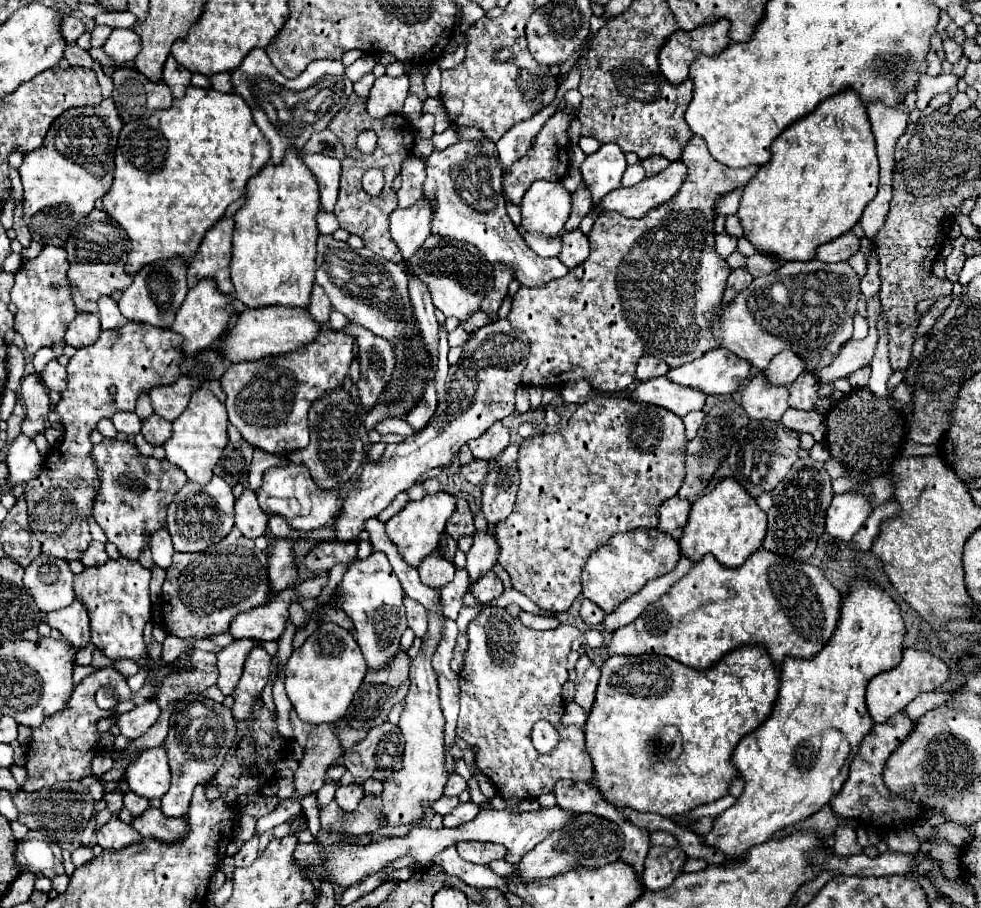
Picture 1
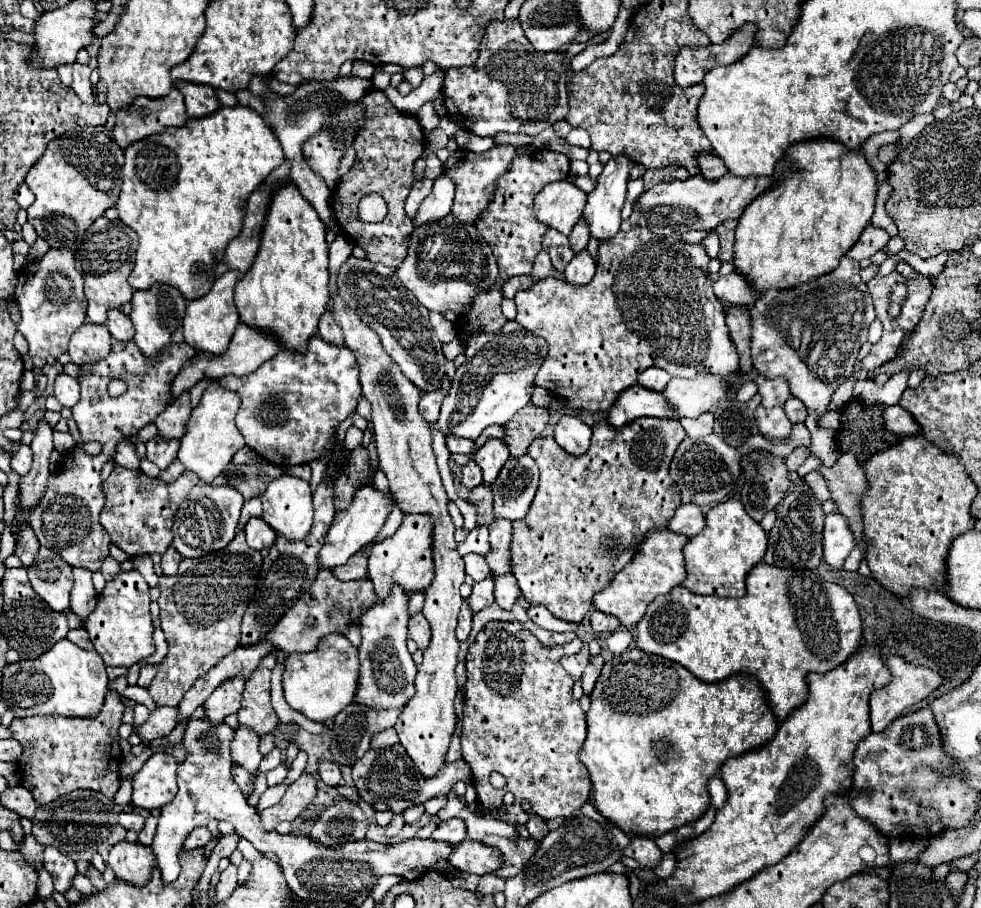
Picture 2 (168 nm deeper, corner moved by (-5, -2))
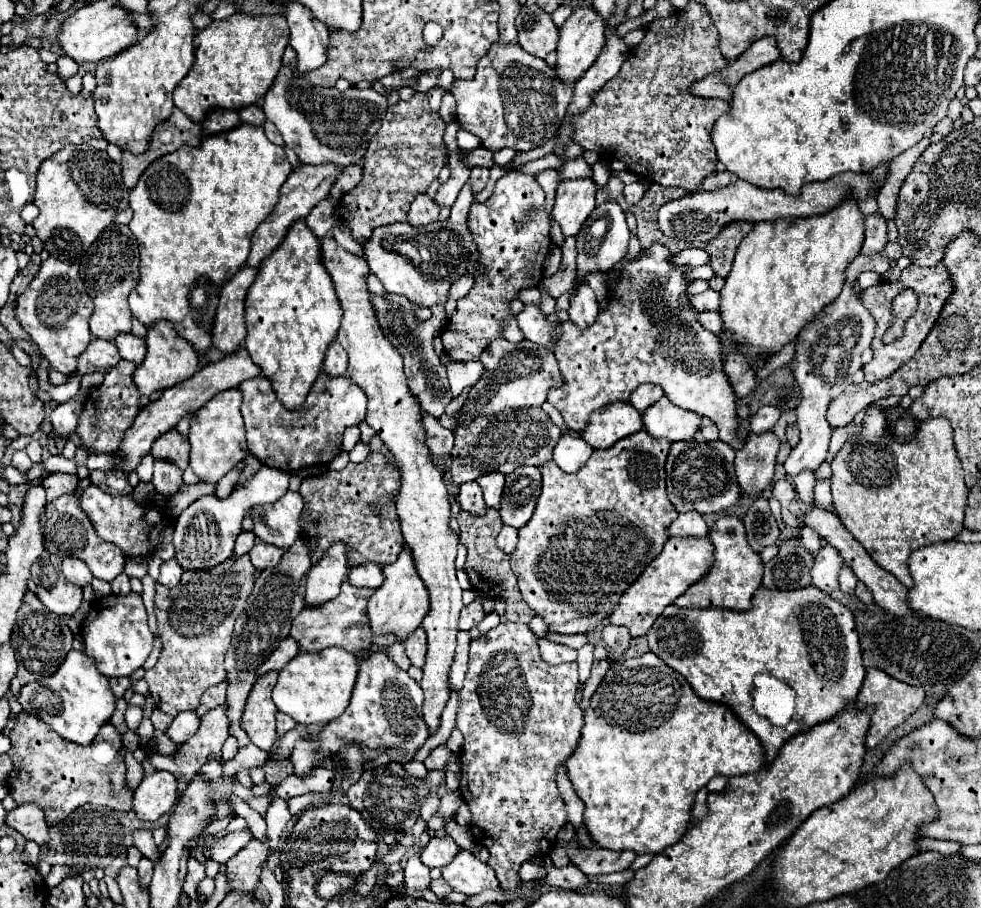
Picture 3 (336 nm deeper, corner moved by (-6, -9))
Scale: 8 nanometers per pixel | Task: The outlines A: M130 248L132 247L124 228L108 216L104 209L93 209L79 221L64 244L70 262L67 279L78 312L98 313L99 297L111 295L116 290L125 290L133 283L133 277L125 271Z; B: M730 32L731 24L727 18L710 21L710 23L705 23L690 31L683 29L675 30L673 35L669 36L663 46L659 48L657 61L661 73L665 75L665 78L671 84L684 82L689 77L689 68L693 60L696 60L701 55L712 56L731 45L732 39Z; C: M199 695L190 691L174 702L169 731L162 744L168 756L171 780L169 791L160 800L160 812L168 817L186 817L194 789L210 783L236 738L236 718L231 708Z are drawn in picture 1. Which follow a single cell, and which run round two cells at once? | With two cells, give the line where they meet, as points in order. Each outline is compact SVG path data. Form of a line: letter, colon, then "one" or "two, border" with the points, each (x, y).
A: one
B: one
C: one

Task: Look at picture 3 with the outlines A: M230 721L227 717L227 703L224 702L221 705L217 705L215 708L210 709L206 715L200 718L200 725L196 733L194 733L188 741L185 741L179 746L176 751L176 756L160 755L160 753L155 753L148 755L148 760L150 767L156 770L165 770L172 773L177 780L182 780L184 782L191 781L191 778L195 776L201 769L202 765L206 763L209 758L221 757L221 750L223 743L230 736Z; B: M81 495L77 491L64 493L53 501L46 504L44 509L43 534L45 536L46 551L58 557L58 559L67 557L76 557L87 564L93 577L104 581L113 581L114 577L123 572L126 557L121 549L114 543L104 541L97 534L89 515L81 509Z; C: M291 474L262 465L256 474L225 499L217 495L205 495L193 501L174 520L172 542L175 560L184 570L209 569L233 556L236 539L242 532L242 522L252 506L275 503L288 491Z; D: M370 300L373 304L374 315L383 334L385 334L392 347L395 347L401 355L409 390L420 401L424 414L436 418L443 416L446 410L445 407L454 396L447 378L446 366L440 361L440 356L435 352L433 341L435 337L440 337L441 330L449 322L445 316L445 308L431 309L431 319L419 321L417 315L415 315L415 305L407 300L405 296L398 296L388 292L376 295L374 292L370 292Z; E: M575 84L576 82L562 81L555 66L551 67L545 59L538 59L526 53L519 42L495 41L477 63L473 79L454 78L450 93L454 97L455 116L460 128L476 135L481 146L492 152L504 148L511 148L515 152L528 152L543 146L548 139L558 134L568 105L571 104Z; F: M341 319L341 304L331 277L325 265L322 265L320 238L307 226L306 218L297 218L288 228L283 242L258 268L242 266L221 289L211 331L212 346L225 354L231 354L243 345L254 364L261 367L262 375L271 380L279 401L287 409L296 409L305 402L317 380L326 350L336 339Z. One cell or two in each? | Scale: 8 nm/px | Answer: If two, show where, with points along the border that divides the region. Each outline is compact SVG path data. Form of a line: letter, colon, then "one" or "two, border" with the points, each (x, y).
A: one
B: one
C: one
D: one
E: one
F: two, border (258, 268), (254, 281), (248, 287), (244, 298), (243, 315), (246, 332), (243, 344)

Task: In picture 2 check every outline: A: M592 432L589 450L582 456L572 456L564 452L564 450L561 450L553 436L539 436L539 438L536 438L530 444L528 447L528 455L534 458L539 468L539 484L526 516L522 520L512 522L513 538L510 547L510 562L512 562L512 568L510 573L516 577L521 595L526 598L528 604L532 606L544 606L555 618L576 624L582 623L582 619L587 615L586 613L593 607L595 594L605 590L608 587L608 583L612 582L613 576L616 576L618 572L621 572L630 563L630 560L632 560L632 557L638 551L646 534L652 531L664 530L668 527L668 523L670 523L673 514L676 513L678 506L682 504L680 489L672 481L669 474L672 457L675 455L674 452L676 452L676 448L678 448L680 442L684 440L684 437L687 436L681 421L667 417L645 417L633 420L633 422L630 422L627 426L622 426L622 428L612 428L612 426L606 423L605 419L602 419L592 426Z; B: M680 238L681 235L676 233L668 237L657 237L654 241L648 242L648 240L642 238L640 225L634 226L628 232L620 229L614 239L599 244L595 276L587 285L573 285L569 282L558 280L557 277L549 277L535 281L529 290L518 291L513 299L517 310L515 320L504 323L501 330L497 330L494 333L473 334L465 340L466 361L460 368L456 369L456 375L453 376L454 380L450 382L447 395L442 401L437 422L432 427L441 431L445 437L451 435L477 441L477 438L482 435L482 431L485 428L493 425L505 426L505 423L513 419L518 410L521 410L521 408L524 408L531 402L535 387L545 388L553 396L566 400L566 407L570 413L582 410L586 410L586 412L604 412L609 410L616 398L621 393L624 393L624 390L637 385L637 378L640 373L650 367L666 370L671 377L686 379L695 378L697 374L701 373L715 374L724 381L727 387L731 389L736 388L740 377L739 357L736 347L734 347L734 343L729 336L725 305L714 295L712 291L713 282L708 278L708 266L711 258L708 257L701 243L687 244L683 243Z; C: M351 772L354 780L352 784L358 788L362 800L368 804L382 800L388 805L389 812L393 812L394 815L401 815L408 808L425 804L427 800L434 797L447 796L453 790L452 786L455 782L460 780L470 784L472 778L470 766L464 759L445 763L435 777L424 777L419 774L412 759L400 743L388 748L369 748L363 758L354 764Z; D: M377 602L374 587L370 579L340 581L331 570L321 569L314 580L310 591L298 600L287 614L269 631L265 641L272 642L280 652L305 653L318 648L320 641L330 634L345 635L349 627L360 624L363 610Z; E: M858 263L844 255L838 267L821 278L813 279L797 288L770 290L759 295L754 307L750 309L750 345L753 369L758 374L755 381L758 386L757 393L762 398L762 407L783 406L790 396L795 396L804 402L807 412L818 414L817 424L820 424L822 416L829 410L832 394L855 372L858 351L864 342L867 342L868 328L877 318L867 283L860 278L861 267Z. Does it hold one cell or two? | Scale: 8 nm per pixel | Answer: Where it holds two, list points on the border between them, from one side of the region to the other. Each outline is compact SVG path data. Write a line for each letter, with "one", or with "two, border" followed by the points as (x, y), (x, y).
A: one
B: two, border (514, 321), (539, 335), (547, 345), (547, 355), (534, 378), (536, 386)
C: one
D: one
E: two, border (758, 375), (761, 374), (768, 378), (781, 376), (787, 384), (791, 395)

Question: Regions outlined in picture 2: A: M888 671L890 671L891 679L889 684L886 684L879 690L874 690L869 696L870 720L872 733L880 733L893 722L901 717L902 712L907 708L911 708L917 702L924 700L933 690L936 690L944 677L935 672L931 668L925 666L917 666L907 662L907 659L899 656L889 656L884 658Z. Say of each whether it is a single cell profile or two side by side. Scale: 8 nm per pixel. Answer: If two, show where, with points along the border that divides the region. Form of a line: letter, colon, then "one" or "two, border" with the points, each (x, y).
A: one

